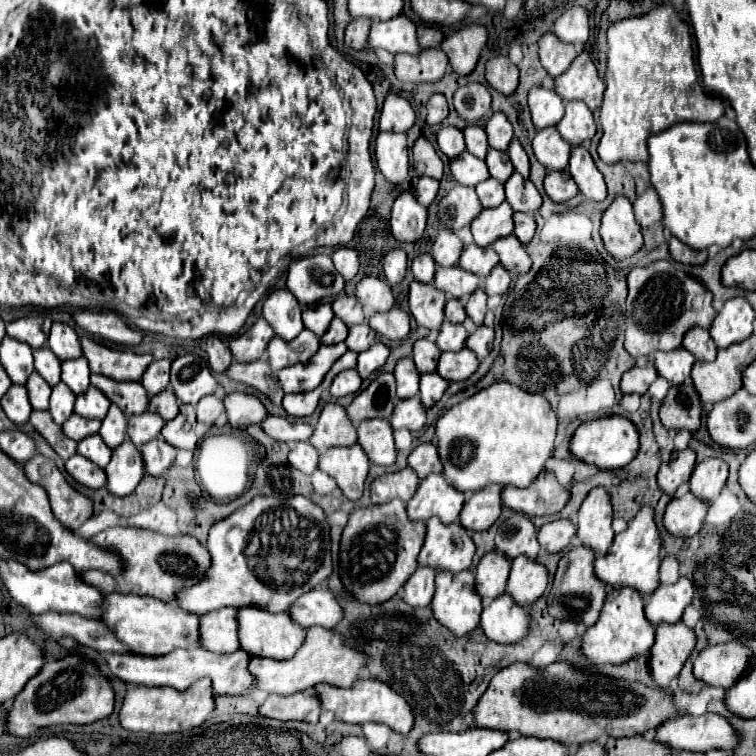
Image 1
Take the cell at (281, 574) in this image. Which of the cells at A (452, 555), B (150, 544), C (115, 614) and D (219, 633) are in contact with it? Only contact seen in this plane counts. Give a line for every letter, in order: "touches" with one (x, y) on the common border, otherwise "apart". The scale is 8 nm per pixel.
A: apart
B: touches (205, 574)
C: touches (186, 609)
D: touches (219, 608)

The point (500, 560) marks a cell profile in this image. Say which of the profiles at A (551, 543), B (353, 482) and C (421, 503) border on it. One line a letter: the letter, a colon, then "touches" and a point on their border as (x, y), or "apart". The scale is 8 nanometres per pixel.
A: apart
B: apart
C: apart

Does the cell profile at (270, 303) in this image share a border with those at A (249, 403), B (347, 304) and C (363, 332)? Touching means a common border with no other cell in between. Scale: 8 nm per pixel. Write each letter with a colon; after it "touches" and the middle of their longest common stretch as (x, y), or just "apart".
A: apart
B: apart
C: apart

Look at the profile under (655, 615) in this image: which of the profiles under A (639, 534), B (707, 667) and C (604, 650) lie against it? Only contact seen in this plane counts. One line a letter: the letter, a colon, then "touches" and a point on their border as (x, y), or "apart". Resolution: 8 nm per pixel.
A: touches (653, 590)
B: apart
C: touches (644, 613)

